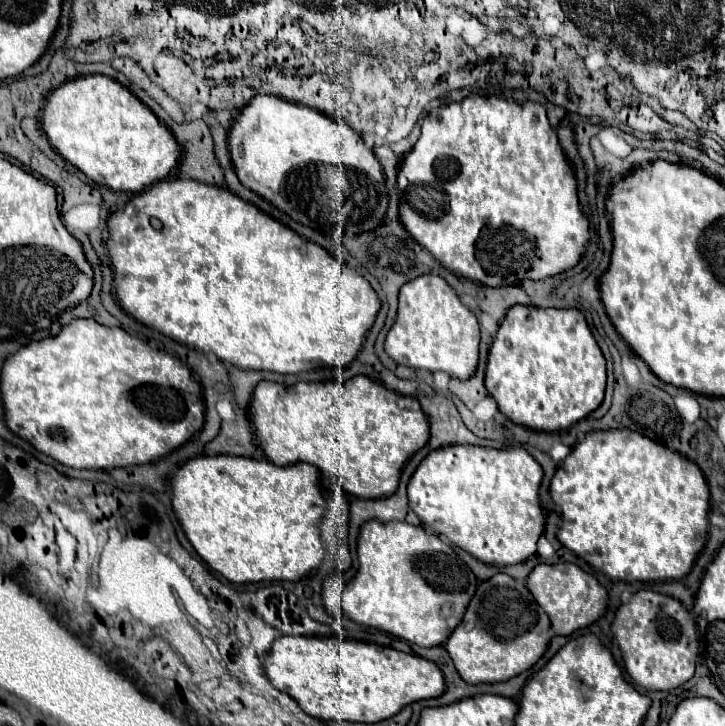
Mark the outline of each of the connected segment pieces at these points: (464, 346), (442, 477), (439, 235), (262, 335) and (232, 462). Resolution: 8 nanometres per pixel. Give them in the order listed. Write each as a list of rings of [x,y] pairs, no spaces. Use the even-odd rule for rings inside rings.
[[[425,274],[401,286],[397,318],[387,332],[385,352],[403,366],[447,372],[451,378],[465,380],[477,368],[479,324],[475,314],[465,308],[455,290],[439,276]]]
[[[451,444],[431,450],[413,472],[407,496],[409,508],[425,526],[445,536],[449,544],[485,564],[519,564],[535,554],[545,516],[539,508],[541,466],[523,448],[495,450],[471,444]]]
[[[467,96],[463,102],[455,104],[451,102],[449,106],[443,106],[439,110],[431,110],[429,116],[423,120],[421,126],[421,136],[417,140],[417,144],[413,146],[413,150],[405,156],[401,168],[399,168],[399,176],[397,176],[397,184],[401,190],[401,202],[399,202],[399,218],[401,224],[405,226],[405,230],[447,270],[451,270],[453,274],[479,282],[483,286],[507,286],[507,284],[521,284],[521,280],[531,278],[531,280],[541,280],[547,276],[555,276],[567,268],[573,268],[581,254],[585,252],[585,244],[589,240],[589,222],[583,216],[581,208],[579,208],[579,198],[577,198],[577,184],[573,178],[573,172],[563,156],[563,150],[559,146],[557,134],[551,128],[547,116],[545,116],[545,108],[533,102],[525,102],[525,104],[517,104],[513,100],[505,100],[501,96],[489,96],[487,100],[479,98],[479,96]]]
[[[185,178],[155,182],[151,188],[135,194],[123,208],[111,212],[107,220],[107,230],[109,230],[109,236],[105,240],[105,246],[109,250],[109,258],[113,266],[113,286],[115,286],[119,306],[123,306],[123,310],[131,318],[145,324],[147,328],[153,328],[205,354],[215,354],[219,360],[229,362],[243,370],[269,370],[269,372],[279,372],[279,374],[297,374],[297,372],[313,370],[319,366],[343,366],[345,368],[351,364],[351,360],[359,352],[363,344],[363,336],[373,326],[375,314],[379,310],[379,298],[361,274],[357,274],[343,260],[331,256],[329,252],[325,252],[321,246],[313,242],[303,240],[303,254],[301,254],[301,236],[299,234],[295,234],[281,222],[273,220],[271,216],[263,214],[259,208],[241,200],[237,194],[229,192],[223,186],[209,186],[209,184],[203,184],[197,180],[185,180]],[[151,218],[159,218],[163,228],[161,230],[151,228],[151,222],[149,222]]]
[[[197,456],[171,476],[171,506],[197,554],[229,582],[295,582],[323,560],[317,520],[325,510],[325,500],[319,492],[319,470],[311,464],[275,466],[267,460],[243,456]]]

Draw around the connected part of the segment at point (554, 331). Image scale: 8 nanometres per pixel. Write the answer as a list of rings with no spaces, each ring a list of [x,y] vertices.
[[[513,306],[501,322],[487,356],[485,388],[495,398],[499,412],[511,422],[525,428],[559,432],[593,412],[605,394],[605,358],[585,322],[585,316],[575,310],[557,308],[535,308],[535,306]]]

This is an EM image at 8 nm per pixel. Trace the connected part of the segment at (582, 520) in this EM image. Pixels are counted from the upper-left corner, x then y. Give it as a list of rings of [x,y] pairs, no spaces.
[[[627,428],[589,432],[559,464],[549,496],[561,508],[557,540],[615,580],[681,580],[707,540],[709,490],[701,470]]]

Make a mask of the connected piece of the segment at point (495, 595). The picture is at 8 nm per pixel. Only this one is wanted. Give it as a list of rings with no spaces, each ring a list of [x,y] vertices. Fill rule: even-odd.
[[[495,574],[477,586],[463,622],[445,646],[461,678],[467,684],[481,684],[503,682],[529,670],[541,658],[551,638],[549,616],[535,602],[527,586],[507,574]]]

